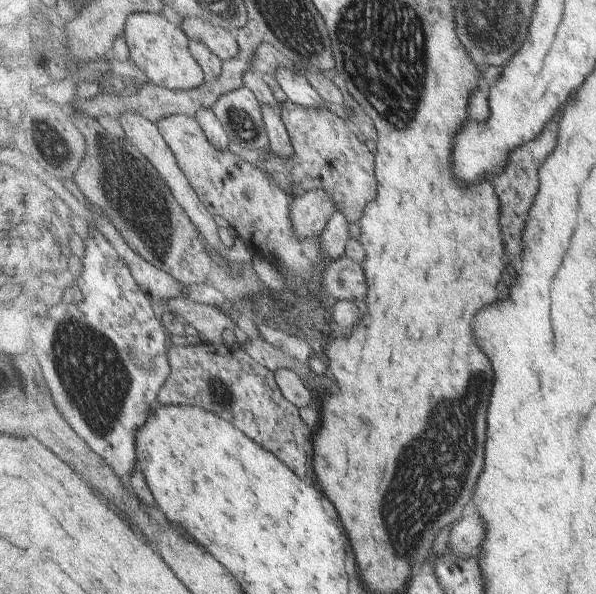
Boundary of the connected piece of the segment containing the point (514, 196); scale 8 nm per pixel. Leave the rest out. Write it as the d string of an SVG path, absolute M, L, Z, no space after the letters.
M558 117L552 121L552 125L548 125L548 129L536 141L520 147L518 151L512 153L510 165L508 165L508 179L510 179L508 183L510 185L506 183L506 169L498 177L494 177L496 189L500 189L500 201L502 201L502 209L504 209L500 227L504 229L504 241L508 241L508 257L512 261L516 261L522 255L522 235L526 231L527 219L530 216L531 208L535 205L541 184L538 171L540 171L540 167L543 167L548 155L554 151L556 139L558 139Z

